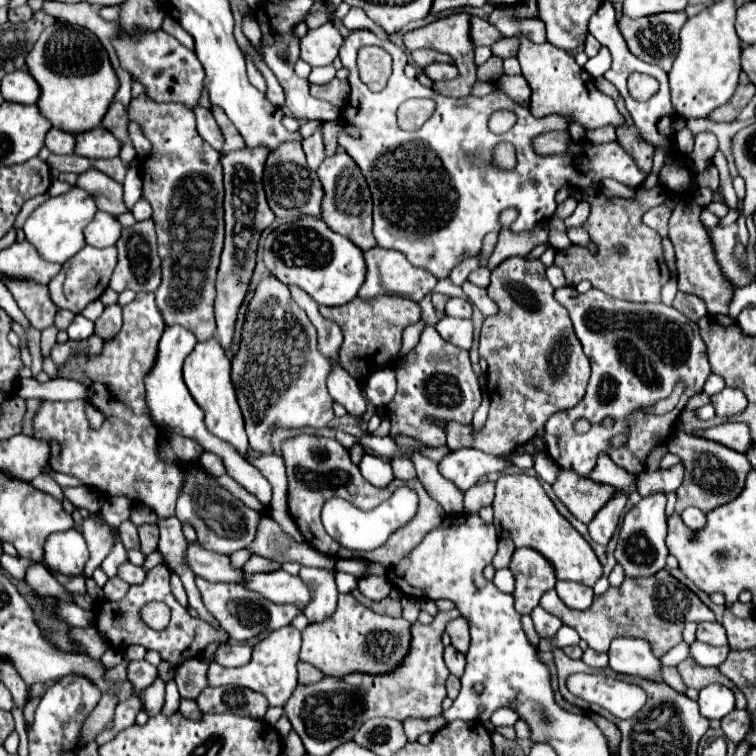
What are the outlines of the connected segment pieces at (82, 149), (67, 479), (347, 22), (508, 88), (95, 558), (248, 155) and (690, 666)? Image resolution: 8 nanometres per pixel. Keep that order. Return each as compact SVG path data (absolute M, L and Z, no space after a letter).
M92 128L88 132L76 134L76 154L84 158L116 158L122 142L114 138L106 128Z
M50 466L44 468L44 474L48 474L50 478L54 478L62 488L66 488L66 486L80 486L80 480L78 478L72 478L72 476L64 476L60 472L54 472Z
M352 7L348 14L343 18L342 22L343 25L351 31L360 28L367 28L381 39L389 39L389 35L384 29L374 24L361 8Z
M500 76L500 90L504 94L508 94L512 100L520 102L522 106L528 106L528 98L530 98L530 86L524 80L524 76Z
M86 518L84 526L82 526L82 534L84 540L88 544L90 550L90 558L84 566L84 578L92 578L92 572L102 564L102 560L108 556L108 552L112 550L114 544L114 536L112 536L112 526L110 524L96 524L94 518Z
M244 148L238 152L228 152L222 156L224 166L224 224L226 224L226 238L224 238L224 250L222 260L218 266L218 278L216 278L216 336L224 350L230 350L232 338L234 338L234 326L238 318L238 310L244 302L244 296L248 292L248 284L256 266L256 250L258 240L264 228L268 228L274 222L274 212L270 210L264 186L262 186L262 172L266 162L268 150L266 148Z
M692 658L682 660L676 668L678 668L678 672L682 674L682 678L684 678L684 682L686 682L688 688L702 690L702 688L708 686L708 684L728 686L728 688L734 692L734 696L736 696L736 708L738 708L738 710L746 708L746 698L744 698L744 694L742 694L726 676L722 676L722 674L718 672L718 668L704 668L704 666L700 666L698 662L694 662Z

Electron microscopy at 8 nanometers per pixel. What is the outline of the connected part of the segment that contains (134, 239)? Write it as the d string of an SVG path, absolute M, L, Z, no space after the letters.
M152 220L136 222L134 226L122 230L120 240L116 242L118 248L118 264L110 278L110 288L114 292L134 290L138 292L154 292L160 286L160 256L156 250L156 232Z

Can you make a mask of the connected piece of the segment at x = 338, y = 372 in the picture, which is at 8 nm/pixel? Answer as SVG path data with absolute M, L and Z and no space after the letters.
M336 366L328 376L328 392L338 404L346 408L348 414L362 416L366 412L366 400L362 396L360 384L340 366Z

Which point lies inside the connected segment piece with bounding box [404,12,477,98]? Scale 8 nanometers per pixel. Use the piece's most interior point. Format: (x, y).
(450, 34)

